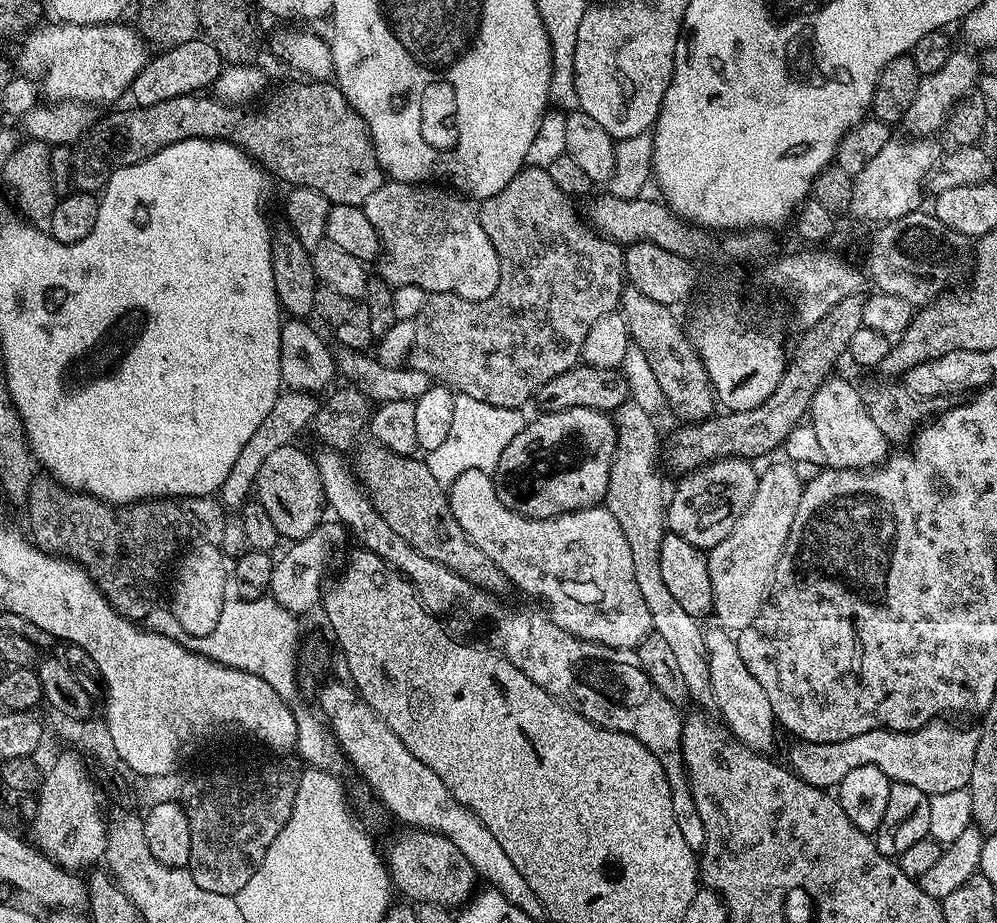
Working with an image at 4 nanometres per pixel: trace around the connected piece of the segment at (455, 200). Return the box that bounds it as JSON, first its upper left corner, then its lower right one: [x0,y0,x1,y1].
[362,182,500,300]

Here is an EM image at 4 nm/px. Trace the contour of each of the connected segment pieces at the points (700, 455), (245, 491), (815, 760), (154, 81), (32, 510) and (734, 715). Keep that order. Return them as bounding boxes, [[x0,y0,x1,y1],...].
[[666,294,865,474],[218,390,318,509],[787,718,981,797],[130,38,222,106],[26,474,186,622],[704,626,778,753]]

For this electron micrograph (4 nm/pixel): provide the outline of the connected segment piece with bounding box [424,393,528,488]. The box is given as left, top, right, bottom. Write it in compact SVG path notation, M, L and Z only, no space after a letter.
M457 393L454 400L453 421L446 440L437 450L427 453L425 464L438 483L445 488L451 487L458 475L466 470L482 470L491 473L495 471L498 458L503 450L517 437L528 422L521 409L494 407L470 395Z

